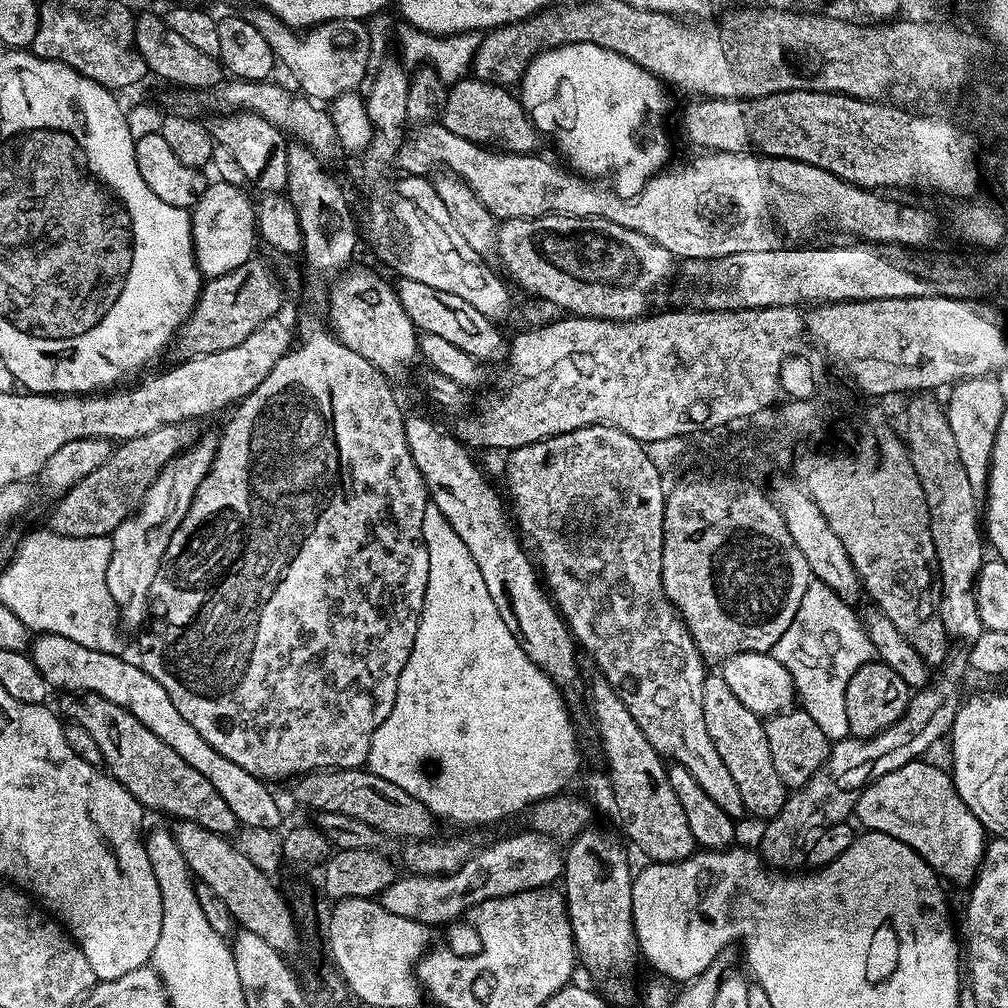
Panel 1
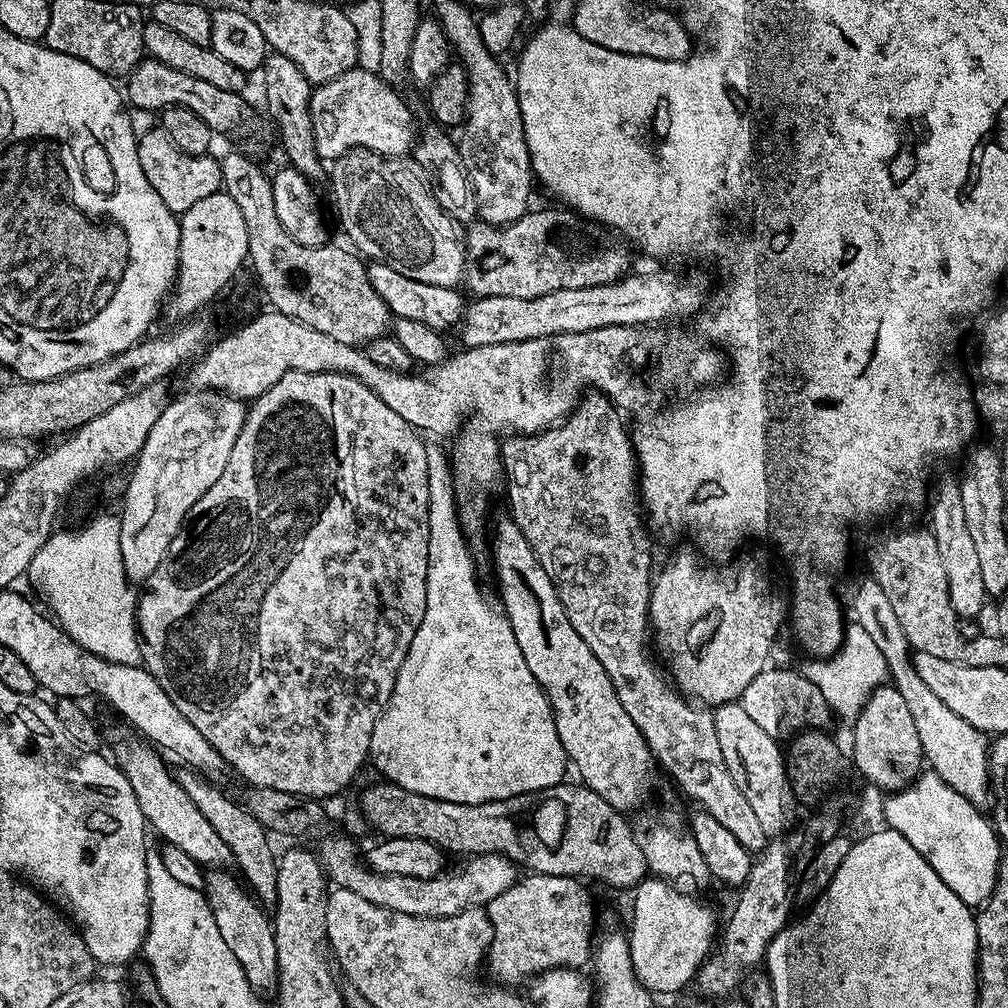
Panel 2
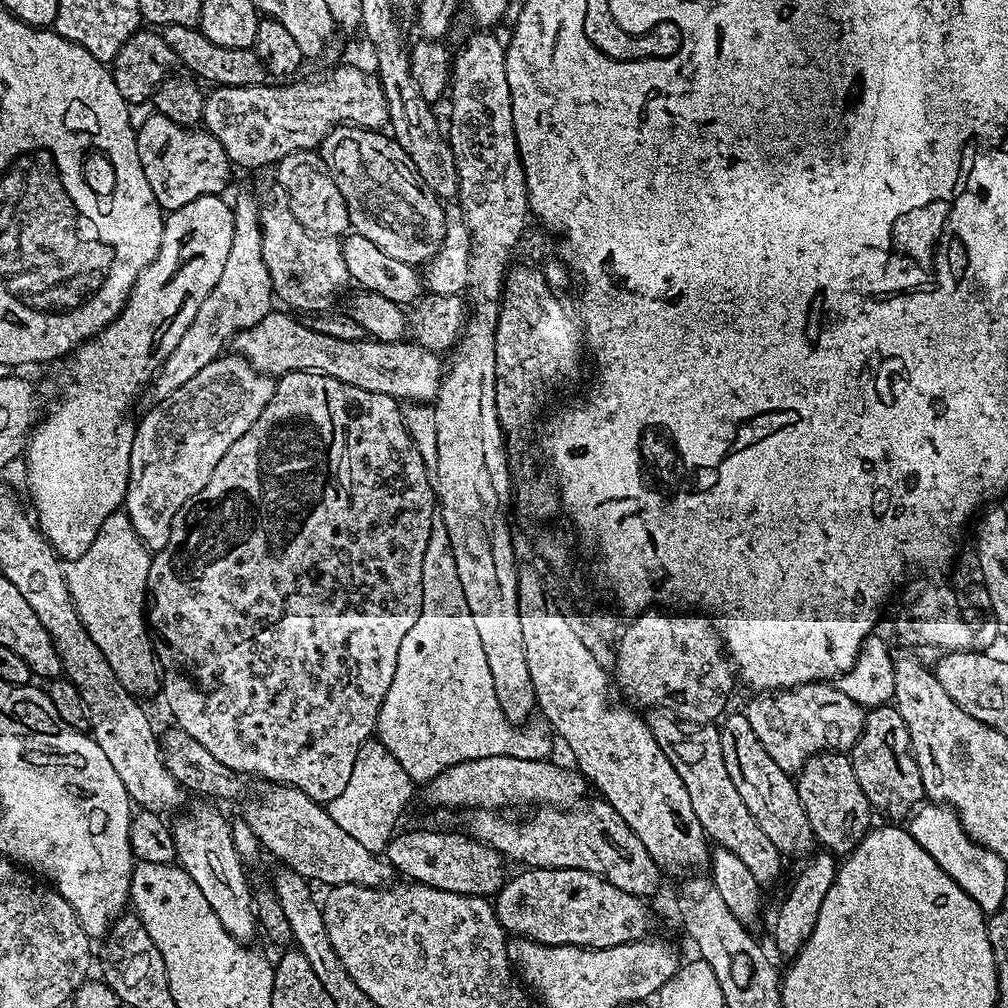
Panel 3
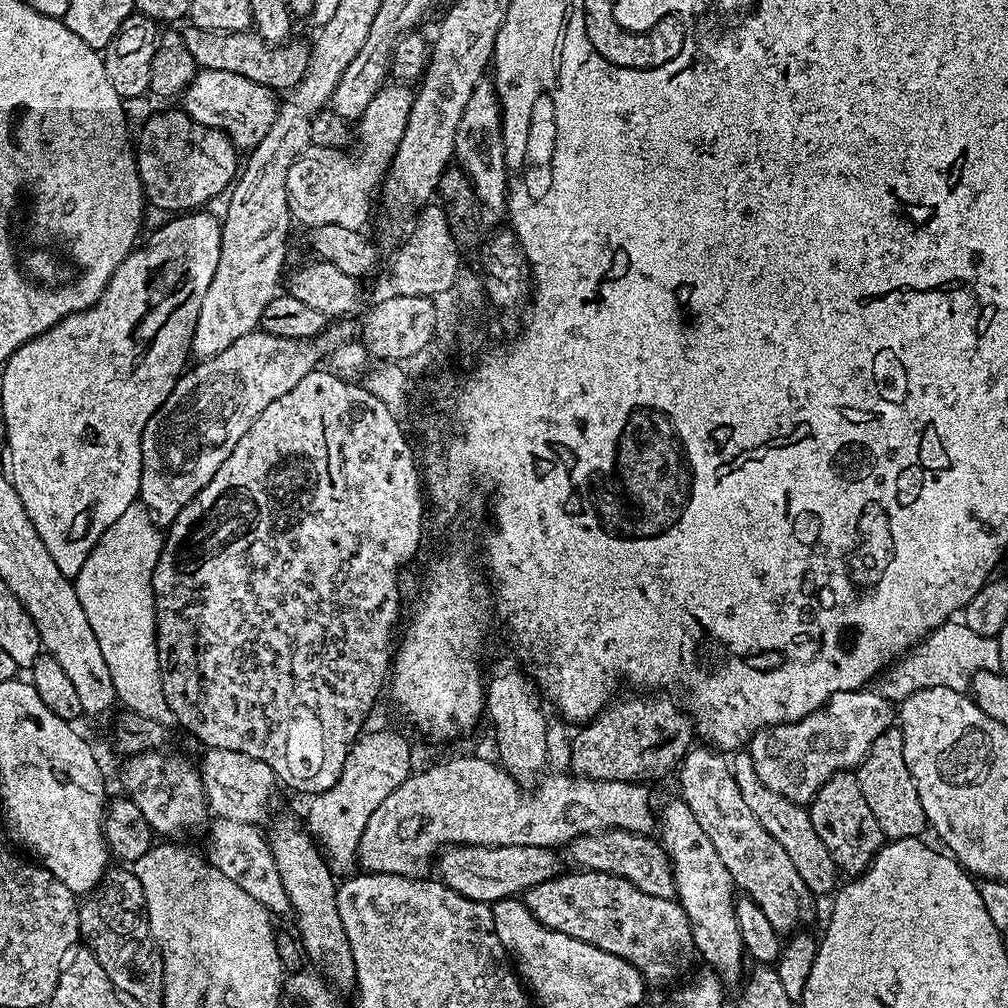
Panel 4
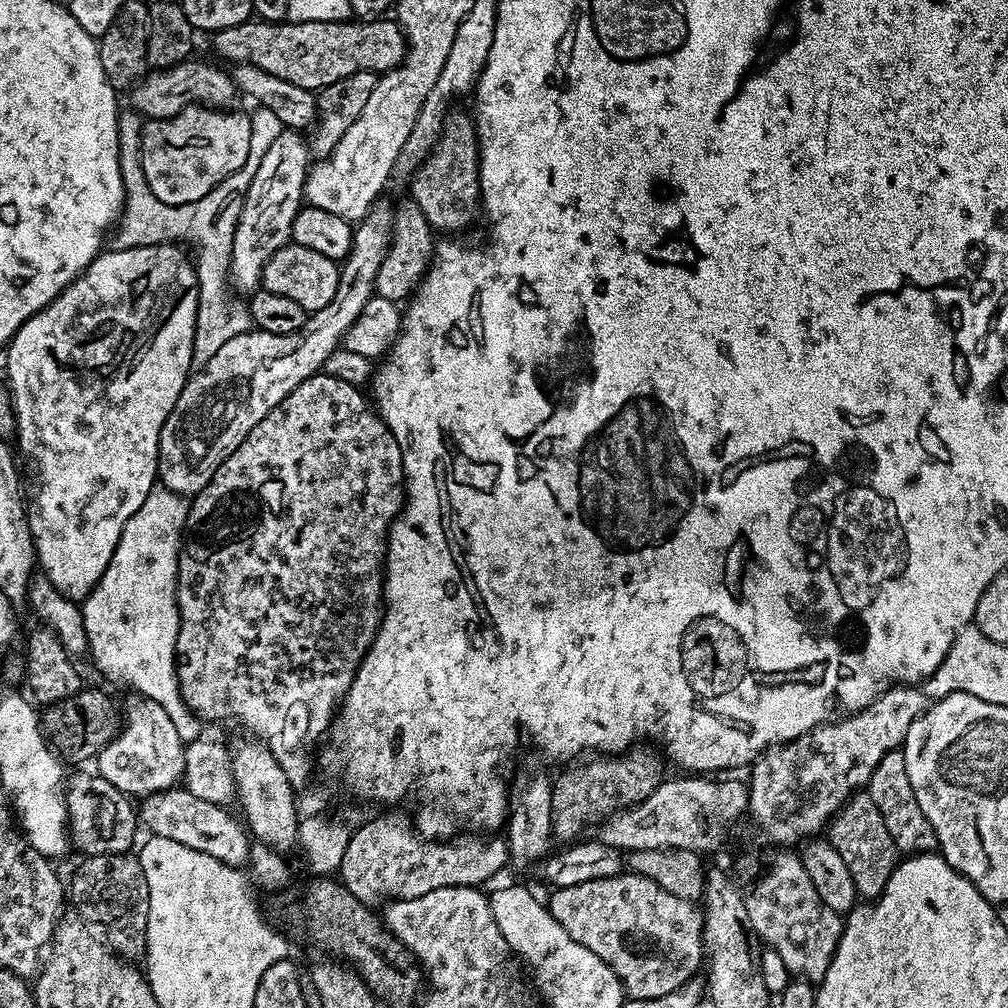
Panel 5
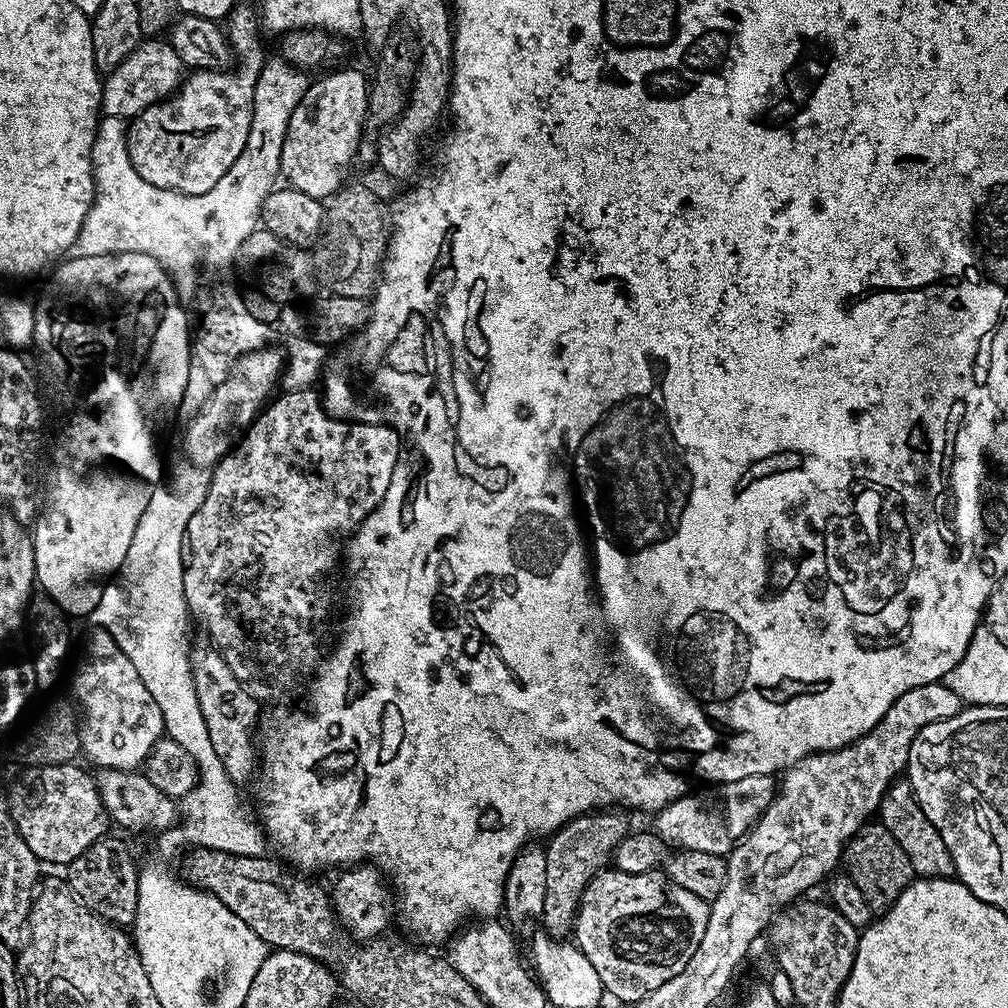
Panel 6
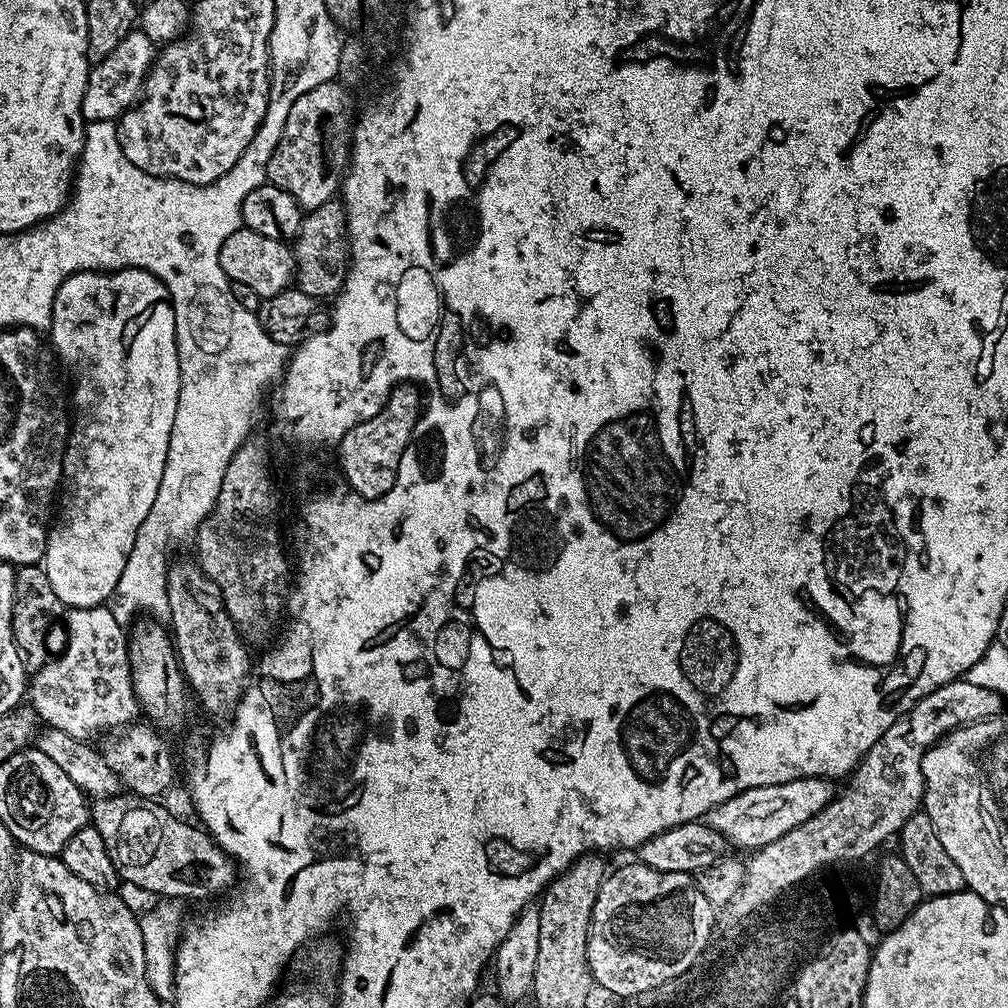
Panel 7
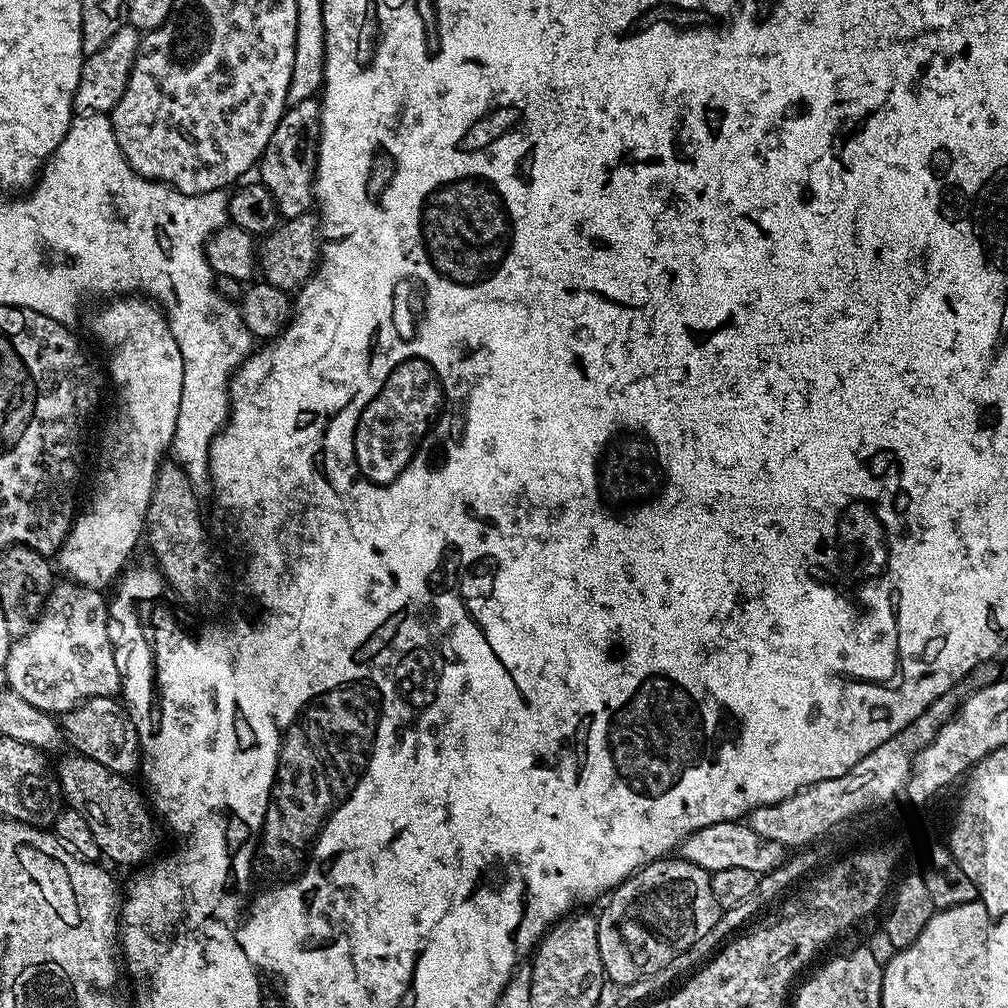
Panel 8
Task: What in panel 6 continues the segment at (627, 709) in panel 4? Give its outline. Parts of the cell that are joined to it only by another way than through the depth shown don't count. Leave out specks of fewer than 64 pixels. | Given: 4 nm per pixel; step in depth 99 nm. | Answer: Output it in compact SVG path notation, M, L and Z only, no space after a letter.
M597 810L594 812L585 812L583 816L579 816L570 822L566 822L559 830L557 830L557 832L551 833L551 835L547 837L548 844L546 843L546 847L544 848L544 853L546 854L546 898L544 899L544 914L542 917L542 923L544 923L542 924L543 931L556 938L563 937L565 935L563 932L571 933L573 931L576 923L576 912L580 909L580 899L586 890L586 886L596 877L597 872L609 867L610 861L613 859L616 847L618 846L618 842L622 842L622 838L628 835L630 831L628 816L629 813L624 810Z

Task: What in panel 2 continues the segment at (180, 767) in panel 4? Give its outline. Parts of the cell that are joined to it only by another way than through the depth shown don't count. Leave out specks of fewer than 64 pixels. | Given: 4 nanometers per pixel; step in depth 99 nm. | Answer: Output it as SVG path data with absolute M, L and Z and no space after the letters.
M212 870L206 876L208 905L214 914L218 934L222 934L234 958L238 958L238 966L242 966L242 974L246 974L246 982L250 982L250 986L261 994L271 993L278 978L273 921L269 913L253 899L245 885L239 879L231 880L224 872L227 871Z

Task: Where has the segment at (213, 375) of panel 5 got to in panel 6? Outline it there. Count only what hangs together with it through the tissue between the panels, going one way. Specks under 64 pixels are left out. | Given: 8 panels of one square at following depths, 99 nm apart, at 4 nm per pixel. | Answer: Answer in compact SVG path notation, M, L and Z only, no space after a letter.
M275 346L260 348L257 352L247 352L238 357L223 382L191 413L192 421L184 428L184 452L188 455L185 457L201 466L212 466L221 460L256 419L262 405L269 399L268 391L272 383L281 379L285 363L285 353L280 353Z

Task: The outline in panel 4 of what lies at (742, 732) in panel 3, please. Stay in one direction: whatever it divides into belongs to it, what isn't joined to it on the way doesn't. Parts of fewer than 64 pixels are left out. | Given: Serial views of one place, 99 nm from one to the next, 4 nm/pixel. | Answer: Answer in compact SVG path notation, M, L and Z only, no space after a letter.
M746 750L737 751L731 757L730 763L746 806L753 811L754 816L765 827L766 832L770 833L771 837L789 855L790 862L797 867L798 874L802 877L802 882L805 882L815 897L820 898L828 893L831 895L835 891L834 882L837 877L839 878L840 871L830 855L830 850L823 845L822 838L814 829L813 820L807 809L801 804L790 802L784 795L775 793L774 790L762 783L758 778L757 771L753 768L753 758Z

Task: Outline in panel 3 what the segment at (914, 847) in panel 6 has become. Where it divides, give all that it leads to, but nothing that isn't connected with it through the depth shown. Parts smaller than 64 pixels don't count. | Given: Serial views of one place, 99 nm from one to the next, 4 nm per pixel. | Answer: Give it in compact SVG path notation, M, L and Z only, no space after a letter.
M894 706L871 709L864 720L864 729L858 742L852 747L850 759L858 786L866 794L869 804L877 813L889 816L889 821L904 822L921 807L925 799L922 774L918 770L916 756L912 753L910 730L902 714Z

